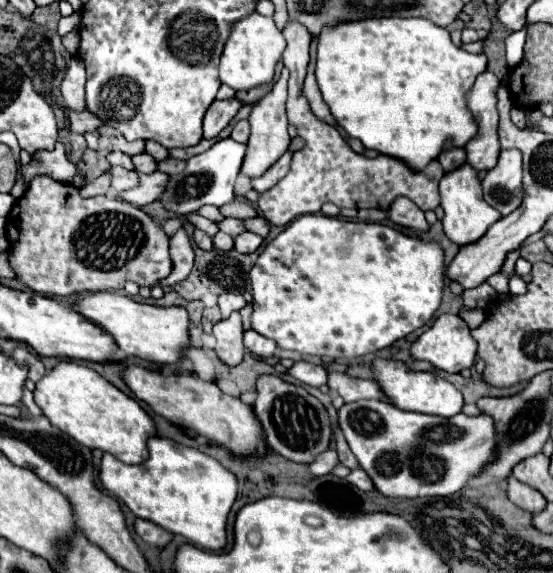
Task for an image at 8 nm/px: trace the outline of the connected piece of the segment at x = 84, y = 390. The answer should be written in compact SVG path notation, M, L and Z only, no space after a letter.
M62 360L48 370L40 382L36 382L34 400L50 424L72 436L76 442L110 452L114 458L126 464L140 464L148 458L146 440L156 434L152 418L134 398L120 392L96 370Z

